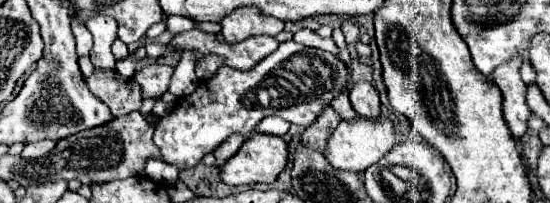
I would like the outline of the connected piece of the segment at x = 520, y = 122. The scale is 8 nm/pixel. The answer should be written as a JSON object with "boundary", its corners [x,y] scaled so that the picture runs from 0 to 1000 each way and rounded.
{"boundary":[[[938,271],[938,291],[902,330],[902,350],[895,350],[895,399],[909,429],[913,448],[913,557],[916,586],[927,626],[927,645],[935,665],[953,665],[956,655],[956,596],[964,576],[964,527],[956,517],[956,419],[945,389],[945,320],[949,320],[949,281]]]}

